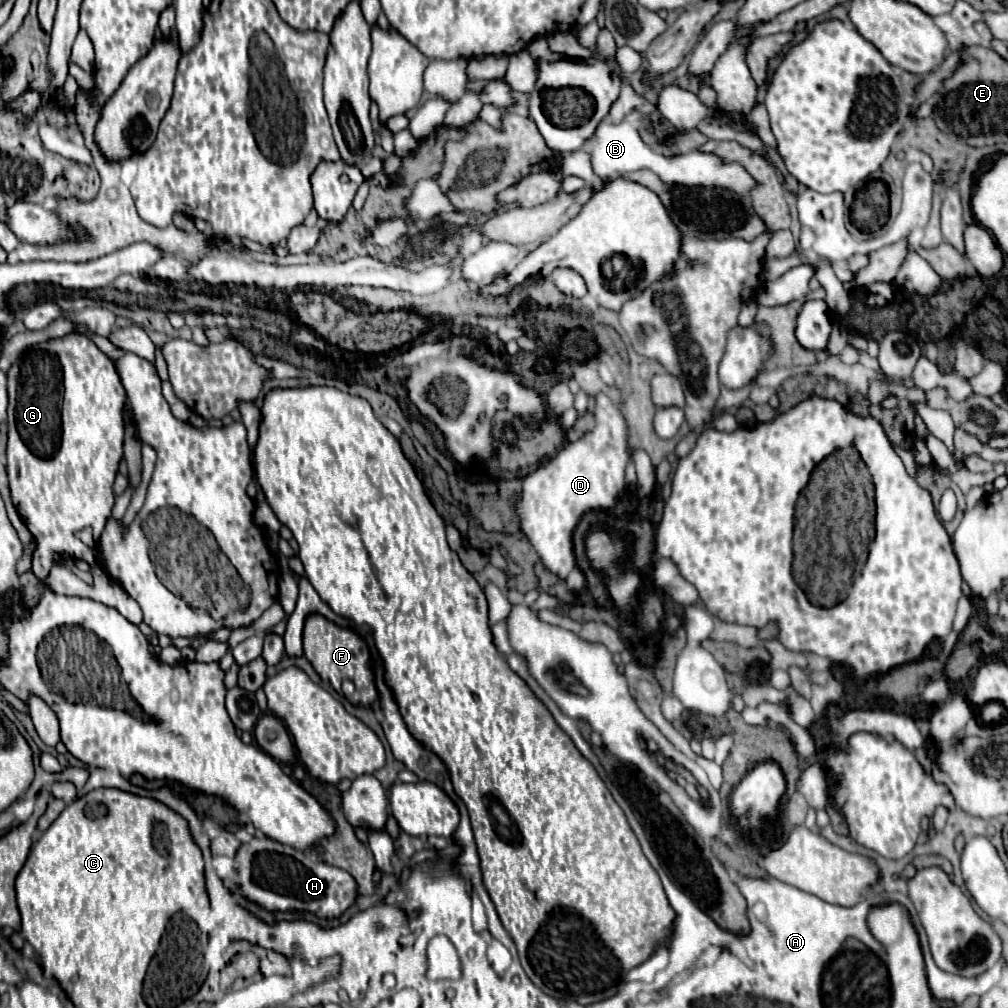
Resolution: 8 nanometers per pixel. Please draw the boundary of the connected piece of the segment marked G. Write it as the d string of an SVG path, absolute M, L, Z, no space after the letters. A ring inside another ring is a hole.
M68 334L64 338L32 346L12 364L12 368L8 372L8 398L10 398L10 404L8 404L8 464L6 464L6 470L8 470L8 478L10 478L10 496L12 496L12 502L14 502L20 518L26 522L26 526L28 526L34 542L36 542L34 554L32 554L32 570L34 570L34 574L38 578L46 580L46 574L50 572L50 568L54 564L60 564L60 562L72 560L72 558L74 560L86 560L86 562L92 564L94 558L96 558L96 548L94 550L88 548L78 538L78 532L84 530L84 528L92 528L94 544L98 544L100 534L104 530L104 524L110 518L110 512L112 512L112 506L114 506L112 484L114 484L114 476L118 472L118 464L122 460L122 442L124 442L126 392L122 388L122 382L118 378L114 362L110 358L106 358L106 354L90 338L86 338L82 334Z

